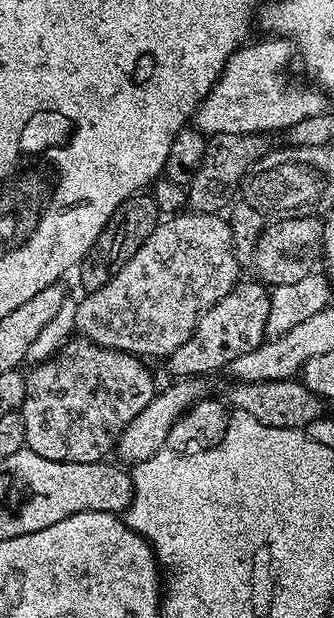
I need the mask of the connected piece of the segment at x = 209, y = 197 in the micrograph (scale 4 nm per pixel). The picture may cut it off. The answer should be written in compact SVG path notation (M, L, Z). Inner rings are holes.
M219 133L208 136L203 165L199 165L199 173L187 184L188 210L199 215L224 212L238 198L239 188L245 182L249 170L271 150L271 143L265 139L268 138L261 133Z

